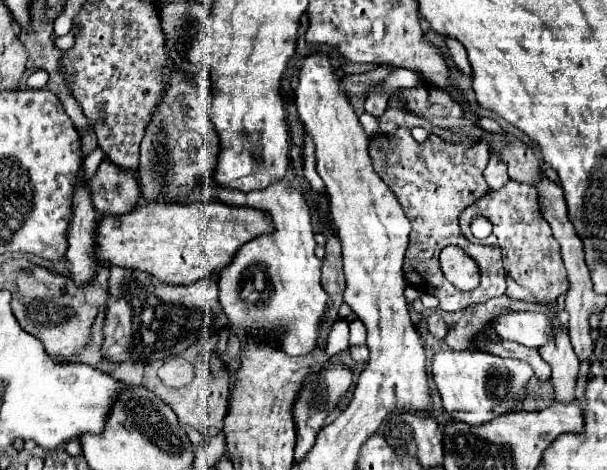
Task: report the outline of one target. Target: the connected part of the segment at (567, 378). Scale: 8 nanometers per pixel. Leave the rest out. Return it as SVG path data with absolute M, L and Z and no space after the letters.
M559 331L557 339L551 345L545 345L545 349L539 349L539 353L553 371L551 383L555 387L555 401L563 405L573 403L577 375L579 375L579 359L571 349L567 333Z

